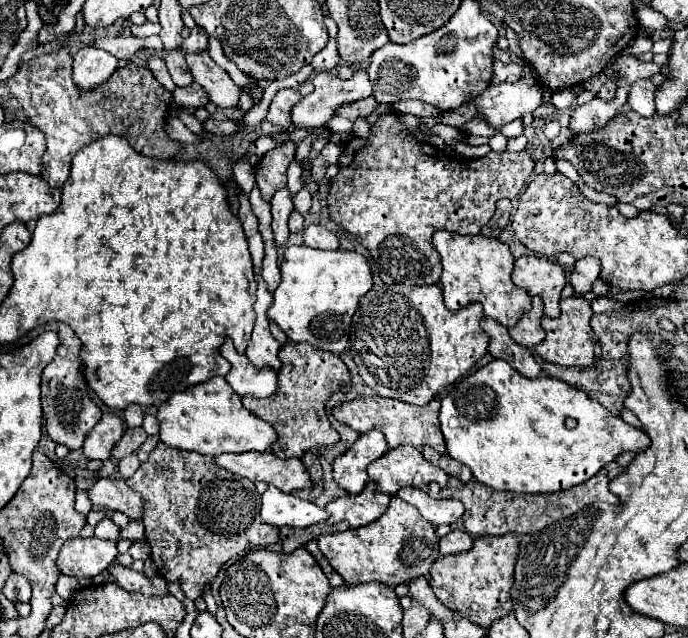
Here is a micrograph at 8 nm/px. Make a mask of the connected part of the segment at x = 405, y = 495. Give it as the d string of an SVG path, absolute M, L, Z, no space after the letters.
M413 486L401 488L401 492L397 492L397 496L401 500L413 504L421 512L421 516L427 522L435 524L435 526L439 526L439 524L453 524L463 514L463 504L459 500L453 500L453 498L435 500L427 492L423 492L419 488L413 488Z

